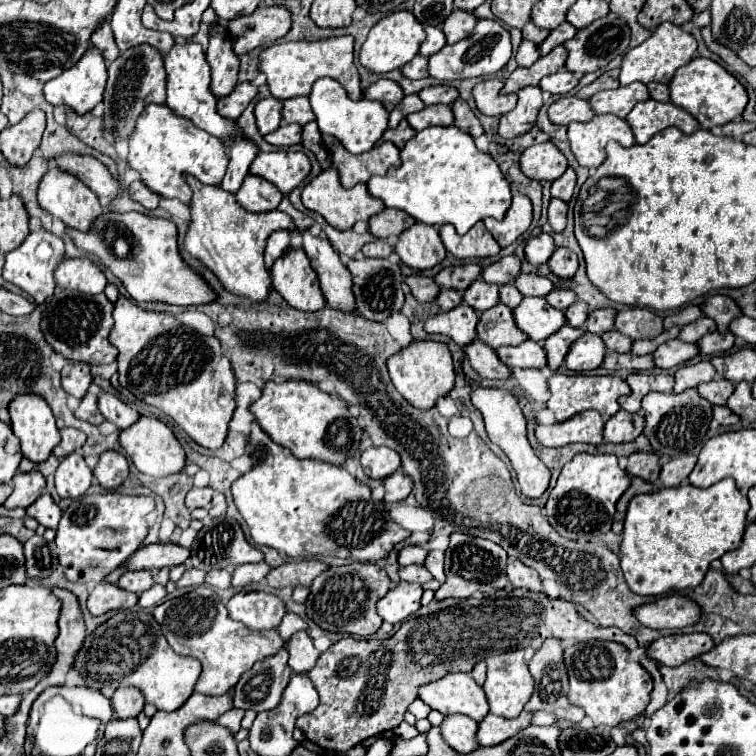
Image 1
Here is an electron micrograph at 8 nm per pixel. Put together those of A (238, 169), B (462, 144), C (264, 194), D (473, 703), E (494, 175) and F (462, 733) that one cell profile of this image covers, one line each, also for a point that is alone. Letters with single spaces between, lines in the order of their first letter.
A
B E
C
D
F

